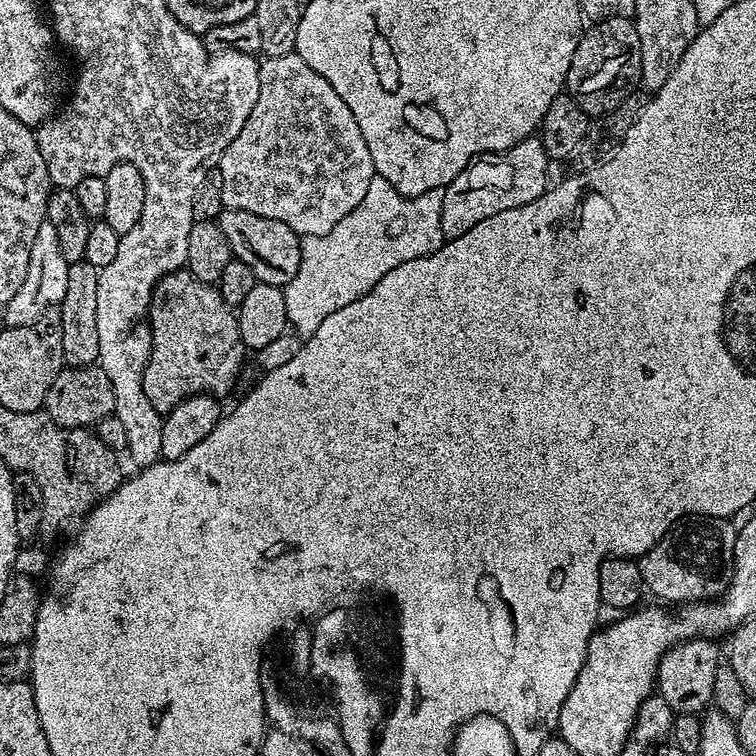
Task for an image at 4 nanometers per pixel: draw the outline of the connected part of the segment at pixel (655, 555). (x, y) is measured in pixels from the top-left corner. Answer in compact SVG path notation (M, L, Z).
M696 518L673 527L646 555L639 557L645 589L672 606L717 599L732 583L737 525L728 518Z

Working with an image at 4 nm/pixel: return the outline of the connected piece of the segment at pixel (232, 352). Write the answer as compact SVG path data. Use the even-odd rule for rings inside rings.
M187 270L171 272L160 279L152 293L152 305L146 317L152 329L152 349L142 374L142 390L146 390L146 398L150 398L150 406L154 406L154 410L167 414L178 406L178 402L191 396L211 394L220 398L223 392L231 390L232 383L240 376L246 355L236 318L233 305L224 301L216 284L203 284Z

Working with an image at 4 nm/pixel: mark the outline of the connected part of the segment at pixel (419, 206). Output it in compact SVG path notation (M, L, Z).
M373 176L370 186L366 190L366 198L362 198L362 202L354 210L350 210L350 214L346 214L346 218L342 218L342 222L338 222L338 226L334 226L334 230L330 230L321 236L306 236L301 239L300 249L302 250L302 262L298 262L298 274L294 278L290 278L290 282L284 285L284 297L286 298L286 314L288 315L288 323L301 337L307 338L314 334L314 330L318 330L318 326L322 326L322 321L329 314L334 314L334 310L342 310L342 306L347 306L350 302L354 302L358 298L362 298L366 293L374 287L382 278L382 274L390 274L390 270L394 270L394 266L402 266L402 262L410 262L414 258L422 258L434 254L444 244L445 238L442 234L442 198L443 191L439 188L430 190L426 194L418 194L417 196L403 196L398 194L398 190L394 190L394 186L390 186L390 182L381 176Z

